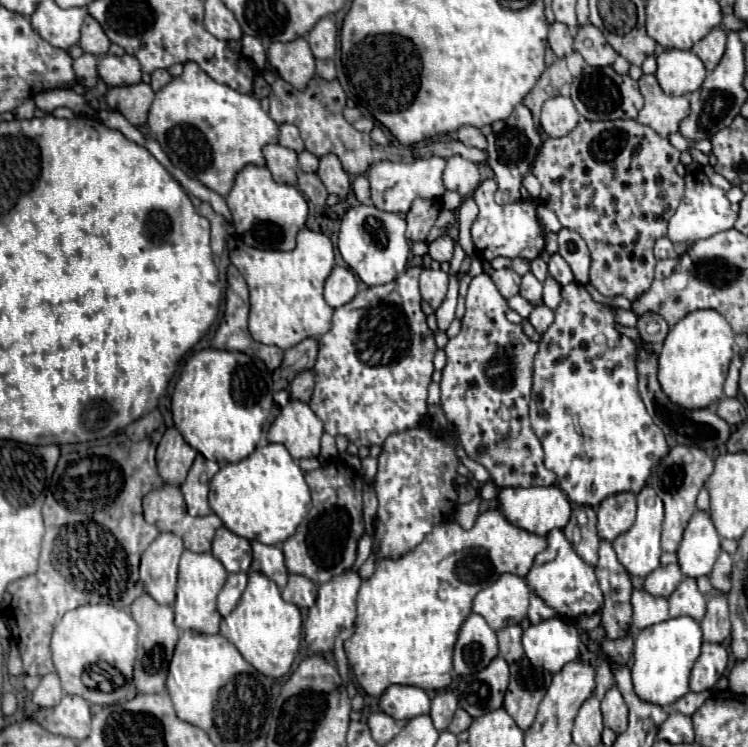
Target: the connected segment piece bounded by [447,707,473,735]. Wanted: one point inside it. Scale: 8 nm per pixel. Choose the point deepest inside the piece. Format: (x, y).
(462, 720)

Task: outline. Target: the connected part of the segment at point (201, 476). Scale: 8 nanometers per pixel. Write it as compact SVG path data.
M197 455L187 475L187 481L181 485L189 515L209 515L211 513L208 502L208 484L219 469L216 461L205 459L203 455Z

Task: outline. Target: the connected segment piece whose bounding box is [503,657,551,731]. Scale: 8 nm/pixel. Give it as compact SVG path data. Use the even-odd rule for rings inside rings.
M527 657L511 665L511 681L505 693L503 707L523 731L531 727L537 713L537 705L541 703L549 683L551 673L533 667Z

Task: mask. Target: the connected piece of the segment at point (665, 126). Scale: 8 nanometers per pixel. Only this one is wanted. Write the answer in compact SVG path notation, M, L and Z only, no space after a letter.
M641 75L639 87L645 99L645 105L639 111L637 121L641 125L651 127L661 137L675 133L679 127L679 121L689 113L689 99L663 93L655 75Z

